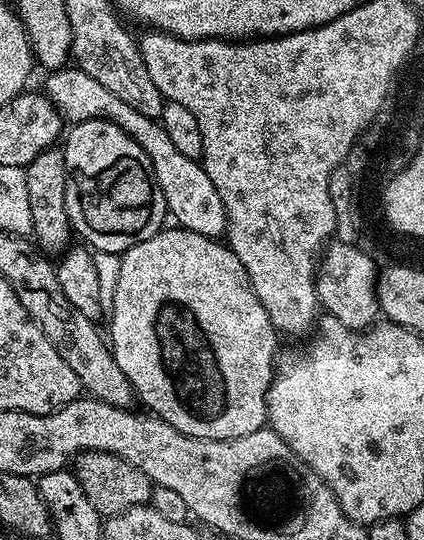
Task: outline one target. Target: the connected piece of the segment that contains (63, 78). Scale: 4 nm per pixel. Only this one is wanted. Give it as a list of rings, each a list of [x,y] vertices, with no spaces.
[[[76,65],[60,67],[58,71],[50,71],[44,77],[43,94],[53,103],[66,124],[82,123],[88,119],[106,119],[119,125],[119,129],[123,129],[123,133],[132,137],[143,149],[143,153],[151,157],[151,169],[165,198],[166,212],[172,218],[173,215],[177,218],[174,219],[176,226],[210,237],[226,234],[229,218],[219,197],[219,189],[211,185],[211,177],[207,177],[204,166],[198,160],[175,149],[171,137],[167,137],[167,129],[163,129],[158,120],[143,117],[143,113],[131,109],[131,105],[119,101],[119,97],[115,97],[111,89],[103,89],[103,85],[99,85],[99,81],[91,77],[91,73],[83,73]]]

